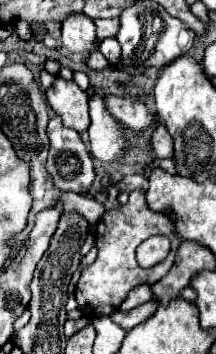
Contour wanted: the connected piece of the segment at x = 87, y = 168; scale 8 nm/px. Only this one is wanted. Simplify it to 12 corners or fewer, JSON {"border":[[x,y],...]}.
{"border":[[48,121],[46,169],[61,192],[88,194],[94,163],[74,129]]}

